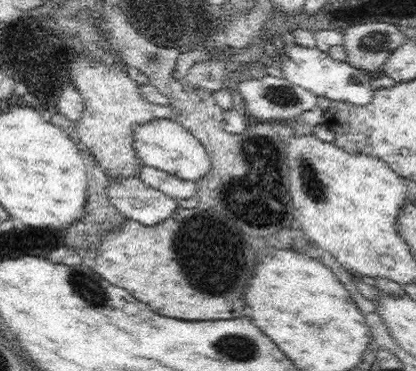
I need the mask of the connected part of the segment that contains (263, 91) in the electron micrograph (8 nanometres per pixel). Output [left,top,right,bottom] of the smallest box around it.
[235,75,318,122]

